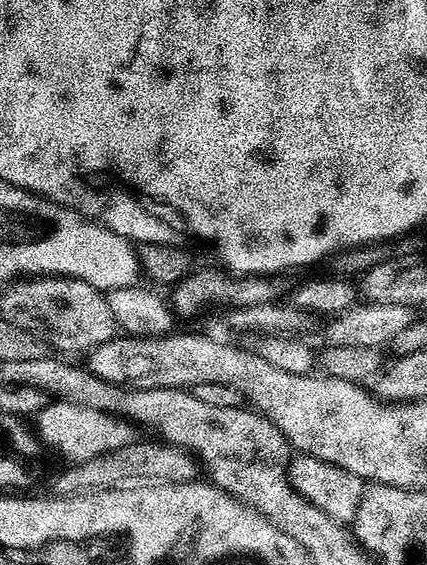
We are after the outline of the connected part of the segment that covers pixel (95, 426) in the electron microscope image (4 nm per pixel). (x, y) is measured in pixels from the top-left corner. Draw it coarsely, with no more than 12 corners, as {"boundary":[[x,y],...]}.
{"boundary":[[41,407],[41,442],[72,466],[135,444],[119,416]]}

